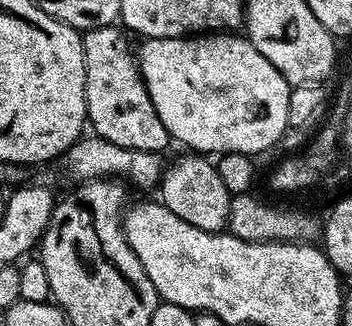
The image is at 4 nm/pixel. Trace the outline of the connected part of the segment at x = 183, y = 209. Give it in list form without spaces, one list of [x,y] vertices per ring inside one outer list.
[[[184,152],[181,158],[174,159],[169,166],[167,163],[160,175],[159,190],[159,201],[170,208],[178,220],[186,220],[186,224],[194,224],[194,228],[202,228],[202,232],[219,234],[233,217],[233,194],[226,188],[226,184],[222,184],[222,176],[218,176],[215,165],[207,157]]]

